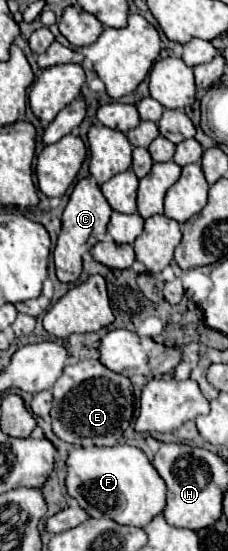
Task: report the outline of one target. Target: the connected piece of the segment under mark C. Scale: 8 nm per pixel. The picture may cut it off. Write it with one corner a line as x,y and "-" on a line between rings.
83,178
75,184
69,204
63,212
63,228
53,252
53,260
55,260
55,270
57,270
57,278
65,284
77,282
81,276
81,256
91,250
93,244
101,242
107,234
107,225
111,217
111,206
107,202
101,188
97,186
97,182
93,182
91,178

